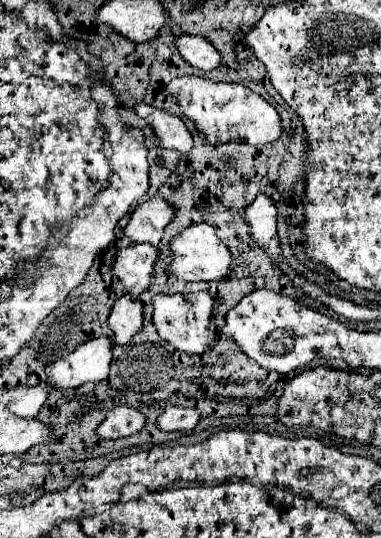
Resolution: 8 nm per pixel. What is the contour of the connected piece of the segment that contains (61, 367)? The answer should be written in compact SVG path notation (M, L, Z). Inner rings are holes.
M95 337L79 345L71 355L47 365L47 377L53 387L73 389L83 383L97 383L107 379L113 359L113 339Z

